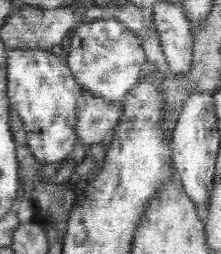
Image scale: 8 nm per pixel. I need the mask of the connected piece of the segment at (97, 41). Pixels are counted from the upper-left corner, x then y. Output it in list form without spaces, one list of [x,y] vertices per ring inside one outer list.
[[[88,19],[65,44],[67,65],[77,83],[95,96],[121,103],[138,82],[146,55],[142,40],[124,23],[113,19]]]

